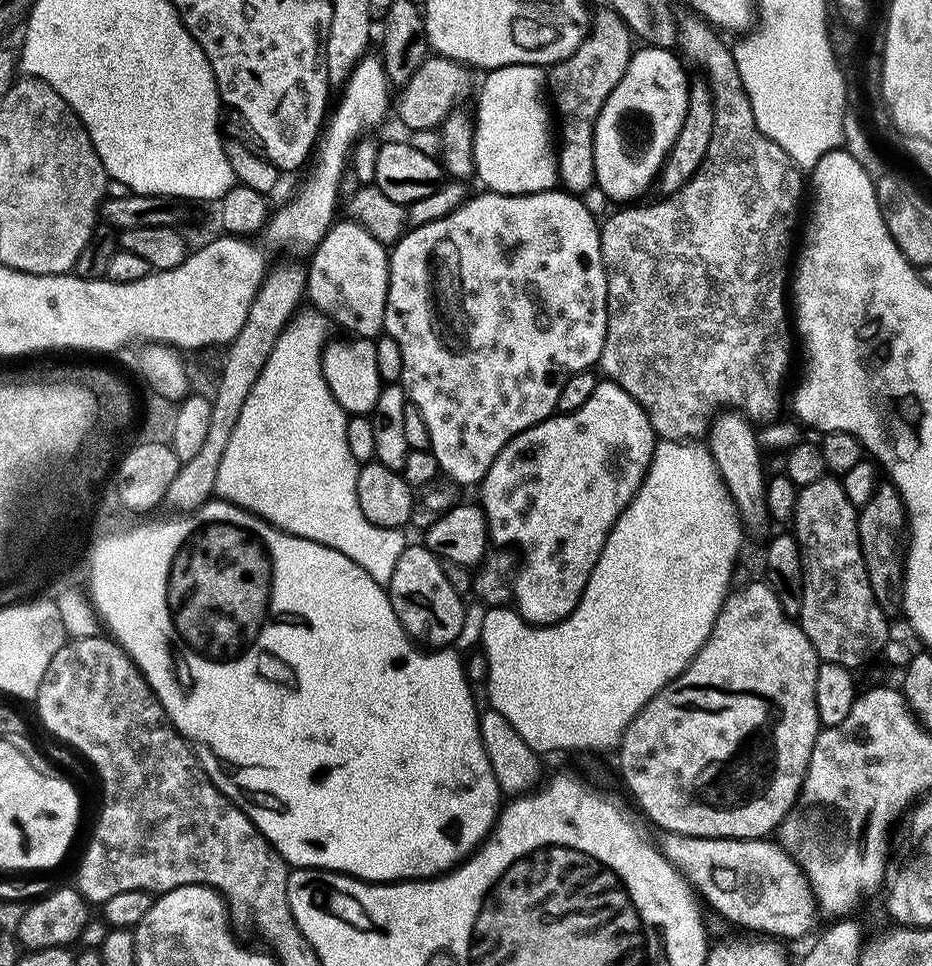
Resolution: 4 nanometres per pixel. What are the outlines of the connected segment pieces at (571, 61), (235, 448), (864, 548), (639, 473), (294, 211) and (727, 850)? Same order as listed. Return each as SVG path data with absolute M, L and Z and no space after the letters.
M611 10L603 11L591 17L587 39L565 60L551 65L546 76L546 88L558 117L556 173L563 191L573 194L588 192L596 184L594 130L598 114L614 86L618 86L622 74L626 74L634 51L634 33L623 17Z
M304 310L293 319L292 323L285 328L284 333L280 335L270 358L266 358L266 366L262 366L262 374L258 374L258 382L254 382L254 390L250 390L245 405L242 406L237 425L234 426L234 432L230 435L230 442L226 445L226 454L222 454L222 466L218 466L215 495L219 499L228 500L231 504L236 504L238 507L254 513L255 516L261 516L263 520L267 520L269 524L273 524L275 528L280 528L283 532L288 532L291 536L301 536L346 554L346 558L350 558L358 566L362 566L362 570L366 570L366 574L370 574L370 578L374 578L374 582L387 586L390 577L394 575L394 566L398 566L398 558L402 558L402 550L406 546L406 539L404 540L403 536L405 533L399 528L374 526L374 522L370 522L370 518L366 518L366 514L362 514L362 506L358 506L358 494L356 493L358 465L356 459L350 454L350 446L346 446L348 416L344 407L334 398L334 394L324 377L322 357L324 345L329 343L330 340L328 328L330 329L330 321L327 316L321 315L316 310Z
M891 482L877 483L874 494L858 509L858 542L865 560L866 574L878 606L888 618L898 612L904 591L904 554L906 551L906 529L908 518L904 514L904 503Z
M604 378L597 383L594 394L590 394L590 398L586 398L586 402L582 402L582 406L578 406L578 410L553 414L547 420L543 420L541 424L528 428L510 442L506 442L506 446L502 446L498 458L494 458L490 470L486 470L483 480L478 485L478 491L480 491L478 503L484 510L491 543L493 545L517 544L520 547L520 564L518 560L518 567L515 569L512 580L512 600L516 611L528 624L537 626L556 624L558 621L566 619L576 609L586 590L586 582L602 554L602 546L606 546L606 538L610 534L610 530L618 522L618 518L626 510L626 506L630 506L630 502L636 497L646 478L657 443L656 431L650 426L650 418L642 410L642 406L638 406L638 402L634 402L634 398L630 398L630 394L626 394L626 390L622 390L622 386L618 386L613 380Z
M369 54L358 62L358 66L350 74L347 84L339 93L340 101L335 101L330 115L326 120L326 127L322 132L322 139L318 144L315 155L316 169L309 176L308 181L300 188L300 193L289 202L285 208L271 213L266 227L266 235L276 244L290 244L294 248L309 251L322 242L334 221L337 219L336 204L339 179L349 167L350 157L354 145L371 128L376 128L384 120L384 115L390 112L390 85L388 76L379 55Z
M664 832L658 840L658 847L666 859L671 862L692 885L699 899L709 904L720 916L725 916L732 924L740 928L749 928L749 933L763 934L768 938L789 936L796 940L804 936L816 924L818 909L812 888L804 872L792 860L792 857L780 847L779 843L768 838L759 840L735 840L734 838L702 838L701 836L683 836L677 832Z

